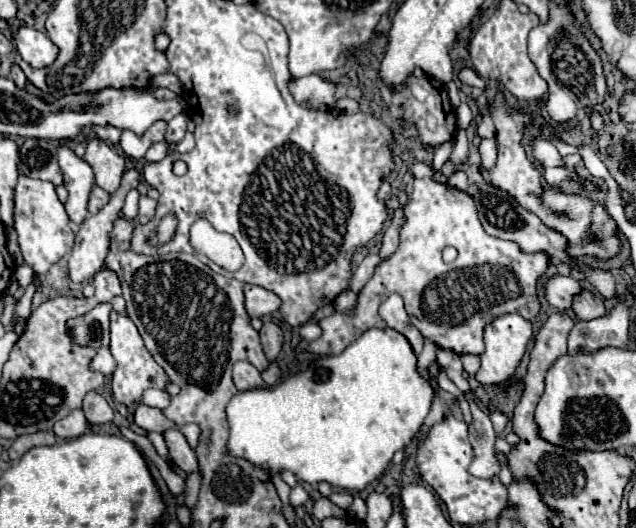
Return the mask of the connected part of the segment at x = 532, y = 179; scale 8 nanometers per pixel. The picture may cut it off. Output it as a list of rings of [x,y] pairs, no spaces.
[[[498,94],[492,120],[496,126],[496,140],[498,144],[504,144],[504,146],[498,146],[498,162],[494,170],[482,170],[484,178],[492,182],[494,186],[502,188],[504,192],[508,192],[510,196],[516,196],[520,206],[536,214],[546,226],[562,232],[570,240],[568,252],[572,256],[596,256],[600,260],[606,260],[618,254],[620,240],[616,238],[616,222],[608,216],[608,212],[600,204],[584,196],[568,196],[564,192],[558,192],[556,188],[542,190],[538,180],[538,168],[532,166],[532,162],[524,154],[524,148],[520,146],[522,128],[528,122],[528,116],[516,110],[506,110],[506,102]]]

